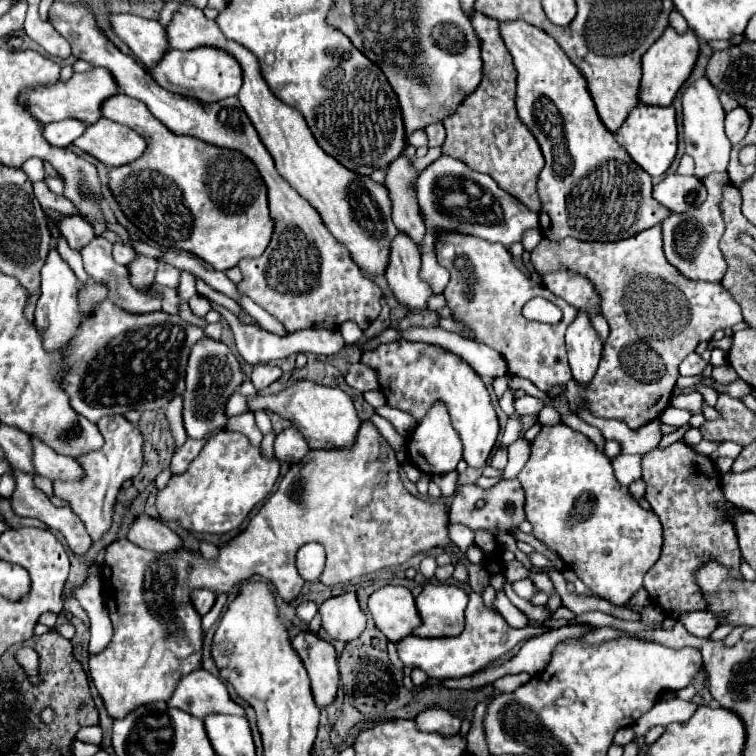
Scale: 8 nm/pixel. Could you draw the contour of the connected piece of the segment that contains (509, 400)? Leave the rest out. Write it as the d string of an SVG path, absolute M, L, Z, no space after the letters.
M508 388L507 391L499 398L501 409L511 416L514 413L514 390Z

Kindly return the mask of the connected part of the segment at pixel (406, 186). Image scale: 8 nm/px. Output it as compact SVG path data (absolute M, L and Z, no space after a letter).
M406 155L390 163L386 175L386 187L392 199L394 225L402 233L408 233L408 237L420 247L420 241L424 241L426 225L420 217L414 181L416 181L416 171L412 169L410 159Z

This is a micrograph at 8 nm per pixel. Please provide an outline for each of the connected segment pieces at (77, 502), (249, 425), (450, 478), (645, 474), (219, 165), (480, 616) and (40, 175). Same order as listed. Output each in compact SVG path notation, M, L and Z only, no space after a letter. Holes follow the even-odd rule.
M122 415L102 417L98 421L98 429L104 437L104 447L100 451L92 451L84 457L78 457L78 463L84 467L86 477L82 481L56 481L54 495L68 501L70 509L86 523L86 531L92 541L100 541L104 533L112 527L114 505L118 491L124 481L134 479L142 467L142 435L136 425L128 423Z
M250 411L242 413L242 415L236 415L236 417L230 417L228 429L244 433L250 439L250 445L254 445L254 447L258 447L260 441L262 441L262 433L258 431L258 427L254 423L254 413L250 413Z
M456 471L443 473L440 475L434 475L433 481L437 483L438 486L442 486L442 499L440 501L447 501L447 498L450 497L455 489L458 479L458 473ZM436 477L445 477L445 478L436 478Z
M683 439L671 444L669 447L656 448L646 455L642 455L642 479L646 481L646 499L652 507L652 511L660 517L662 527L664 527L664 547L662 555L656 561L656 565L648 571L644 577L644 589L648 591L650 603L658 605L662 613L670 619L680 619L680 615L690 613L690 611L704 611L706 609L706 597L704 591L696 585L696 573L702 565L708 561L716 561L728 569L732 577L742 577L740 573L740 549L738 549L738 537L734 529L734 521L730 515L726 517L726 509L730 511L746 511L740 507L734 507L732 503L726 501L722 487L720 487L720 473L716 465L712 463L710 457L698 455L692 447L686 445Z
M126 95L104 101L102 117L122 123L146 139L142 157L108 171L108 189L124 215L146 237L162 247L194 253L216 271L226 271L236 267L240 259L260 257L264 253L274 221L268 209L266 185L248 157L234 149L172 133L142 101Z
M474 591L468 593L470 601L466 607L466 629L458 635L458 637L440 637L440 639L422 639L422 637L414 637L408 635L404 639L400 639L396 643L398 649L398 657L400 661L410 667L410 669L422 669L424 673L428 673L432 679L450 679L450 677L464 677L464 675L472 675L482 671L484 667L488 667L492 661L500 659L502 655L506 655L512 647L518 645L518 641L526 641L526 639L541 636L549 633L552 629L544 627L528 626L523 629L514 629L510 627L502 615L490 611L482 597Z
M28 159L28 161L22 165L22 171L24 171L32 181L44 181L44 179L46 179L42 159Z

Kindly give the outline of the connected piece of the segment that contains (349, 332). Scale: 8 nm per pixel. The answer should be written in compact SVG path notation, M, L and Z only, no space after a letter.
M352 321L343 323L339 331L347 345L356 343L363 335L363 331Z

